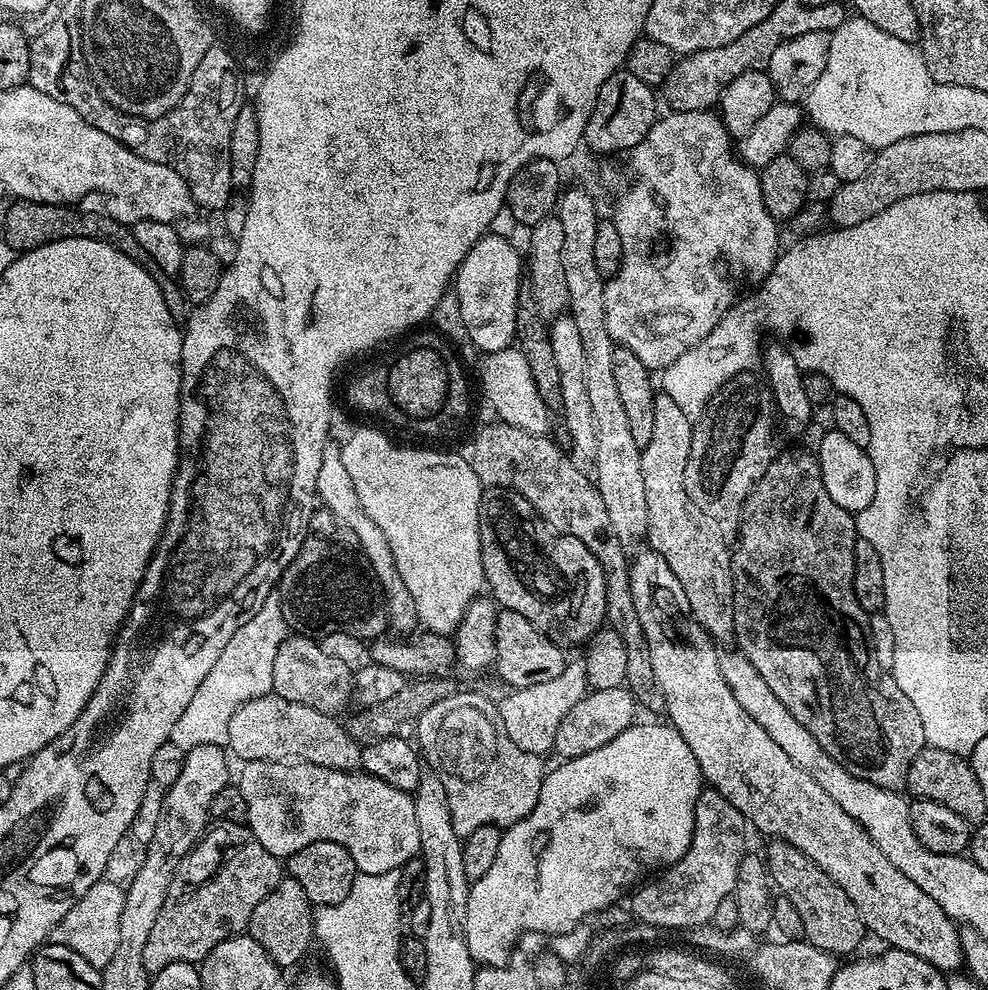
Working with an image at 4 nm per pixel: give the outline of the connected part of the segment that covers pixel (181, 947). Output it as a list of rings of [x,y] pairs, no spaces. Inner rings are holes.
[[[220,822],[209,827],[200,837],[199,842],[182,858],[178,870],[174,874],[174,882],[170,882],[170,890],[166,894],[166,902],[162,902],[162,911],[154,922],[154,930],[150,930],[150,938],[142,950],[142,962],[149,974],[162,970],[162,966],[170,966],[170,962],[190,962],[196,964],[205,960],[218,946],[218,942],[226,942],[232,936],[241,935],[250,922],[250,914],[254,914],[254,906],[277,888],[282,879],[281,861],[254,834],[240,822]]]

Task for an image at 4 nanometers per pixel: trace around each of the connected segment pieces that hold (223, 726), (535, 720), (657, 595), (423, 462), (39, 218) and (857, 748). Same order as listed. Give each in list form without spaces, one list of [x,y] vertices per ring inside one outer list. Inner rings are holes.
[[[269,598],[252,615],[250,622],[246,622],[246,626],[238,626],[234,638],[226,642],[218,662],[214,662],[202,686],[198,686],[190,706],[186,706],[186,710],[182,710],[182,718],[174,722],[171,744],[185,750],[207,744],[227,745],[227,731],[234,712],[251,699],[272,692],[274,657],[278,655],[278,646],[282,646],[289,632],[288,625],[284,623],[284,611],[276,598]]]
[[[569,659],[564,665],[562,674],[558,674],[558,678],[554,678],[550,682],[538,682],[538,686],[511,689],[507,693],[509,696],[499,697],[498,700],[502,726],[506,730],[510,742],[514,742],[514,746],[518,746],[518,750],[526,750],[538,757],[543,757],[544,752],[551,753],[562,718],[566,718],[566,714],[570,714],[572,707],[577,705],[588,691],[586,670],[579,659]]]
[[[645,550],[631,557],[628,573],[630,594],[634,594],[634,610],[638,610],[638,622],[642,622],[642,630],[650,646],[650,670],[654,670],[656,692],[664,699],[667,719],[672,727],[682,734],[682,738],[686,738],[686,746],[690,746],[694,758],[698,758],[700,775],[707,787],[722,794],[722,798],[726,798],[726,802],[730,802],[730,806],[734,806],[734,810],[738,810],[747,823],[749,820],[768,838],[779,838],[792,844],[802,850],[806,858],[826,870],[826,874],[830,874],[830,878],[846,890],[850,902],[854,902],[865,929],[871,935],[873,932],[878,939],[885,940],[888,948],[906,950],[945,974],[955,973],[959,969],[956,967],[965,963],[957,921],[951,920],[942,906],[930,898],[930,894],[918,890],[918,886],[914,886],[914,882],[910,882],[910,878],[906,878],[906,874],[902,874],[902,870],[898,870],[898,866],[894,866],[894,862],[878,850],[862,825],[850,818],[850,814],[846,814],[846,810],[842,810],[842,806],[838,806],[838,802],[834,802],[834,798],[830,798],[830,794],[826,794],[826,790],[822,790],[822,786],[818,786],[818,782],[814,782],[814,778],[794,763],[786,750],[782,750],[782,746],[778,746],[778,742],[774,742],[774,738],[770,738],[770,734],[766,734],[766,730],[762,730],[762,726],[758,726],[758,722],[742,710],[742,706],[738,706],[734,690],[726,686],[726,678],[720,672],[720,656],[712,645],[715,644],[713,637],[704,631],[704,627],[696,620],[685,618],[676,628],[675,616],[690,613],[690,602],[686,598],[686,590],[682,590],[682,582],[678,582],[678,578],[674,578],[674,570],[666,566],[666,558]]]
[[[360,428],[345,444],[340,448],[342,466],[346,466],[346,474],[350,474],[350,482],[354,482],[354,491],[358,493],[358,502],[362,502],[362,510],[370,514],[370,522],[386,534],[386,542],[390,542],[390,554],[396,563],[398,574],[402,574],[402,582],[406,582],[406,590],[410,590],[410,598],[414,598],[416,607],[416,618],[421,625],[429,632],[437,632],[442,637],[455,633],[456,629],[464,620],[464,615],[468,612],[468,607],[473,600],[481,595],[485,587],[484,571],[482,570],[482,550],[480,549],[480,497],[482,495],[482,485],[478,474],[474,474],[471,463],[460,456],[455,456],[452,452],[431,452],[428,448],[403,448],[400,444],[395,444],[384,432],[379,432],[376,428]]]
[[[16,200],[8,208],[4,216],[4,228],[2,235],[5,236],[17,253],[29,252],[43,244],[49,244],[55,240],[61,240],[67,236],[81,236],[82,238],[94,238],[95,240],[107,240],[120,252],[130,257],[131,260],[141,262],[148,260],[146,250],[138,246],[138,238],[134,238],[131,227],[114,218],[104,216],[101,212],[85,210],[76,212],[75,207],[62,204],[39,204],[33,200]]]
[[[811,451],[792,452],[789,456],[777,455],[759,482],[750,490],[742,506],[740,531],[732,552],[732,609],[734,610],[732,634],[740,655],[746,657],[750,666],[754,666],[754,670],[762,676],[766,686],[774,690],[778,702],[782,702],[782,706],[786,706],[786,710],[790,710],[790,714],[794,714],[794,718],[798,718],[798,722],[802,722],[802,726],[806,726],[806,730],[814,734],[818,746],[822,746],[822,750],[826,750],[826,754],[830,754],[834,762],[848,768],[850,774],[854,774],[859,780],[874,782],[874,786],[882,786],[891,792],[900,792],[907,785],[910,762],[918,758],[918,754],[926,747],[926,741],[922,730],[922,718],[918,718],[914,702],[910,702],[910,698],[902,694],[891,671],[878,666],[875,658],[869,639],[870,616],[862,610],[862,606],[858,606],[858,598],[854,594],[854,550],[857,539],[856,517],[853,513],[842,510],[838,502],[830,499],[826,486],[822,486],[822,470],[815,455]]]

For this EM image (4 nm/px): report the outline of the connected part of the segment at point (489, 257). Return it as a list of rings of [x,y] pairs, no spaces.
[[[486,234],[462,258],[454,277],[454,294],[458,298],[458,306],[462,306],[462,322],[466,322],[466,330],[472,339],[472,348],[480,354],[497,352],[503,348],[513,347],[515,334],[515,312],[518,310],[518,290],[522,279],[522,252],[515,248],[513,241],[506,237]]]

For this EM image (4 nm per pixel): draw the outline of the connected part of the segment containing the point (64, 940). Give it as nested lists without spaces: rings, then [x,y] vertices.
[[[100,879],[97,884],[90,886],[90,890],[77,900],[76,904],[64,918],[54,926],[50,937],[51,943],[70,946],[74,954],[82,954],[90,966],[101,970],[114,958],[118,951],[118,926],[122,919],[122,906],[124,905],[124,888],[113,882]]]

